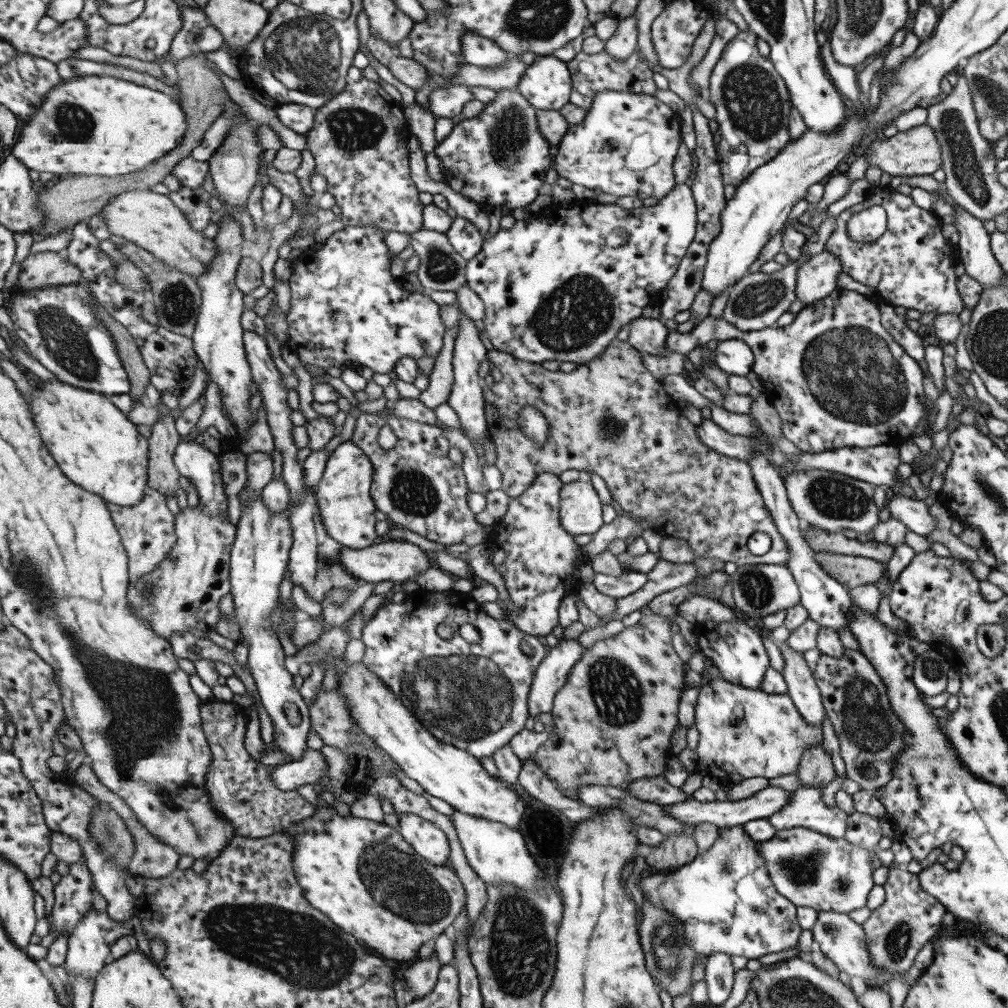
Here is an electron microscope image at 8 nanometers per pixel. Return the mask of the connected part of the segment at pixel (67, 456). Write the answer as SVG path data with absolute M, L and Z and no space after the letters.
M40 379L38 385L32 388L29 404L41 438L57 460L61 471L73 483L89 492L95 492L107 504L131 507L145 500L145 492L149 487L150 439L139 434L137 425L111 402L109 396L63 381Z

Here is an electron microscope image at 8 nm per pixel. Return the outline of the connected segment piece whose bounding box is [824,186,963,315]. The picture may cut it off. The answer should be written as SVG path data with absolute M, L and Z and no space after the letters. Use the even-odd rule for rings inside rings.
M879 187L874 189L869 196L860 203L854 204L835 217L835 228L824 244L824 250L834 254L841 261L841 271L848 275L855 282L865 284L874 288L876 292L894 306L918 310L924 312L938 312L938 314L959 314L962 309L962 302L956 289L956 277L953 267L956 263L955 244L945 240L940 231L941 223L931 213L916 206L911 197L903 195L895 190ZM870 206L882 206L886 212L885 232L871 242L849 242L845 232L846 220L852 214L869 208Z

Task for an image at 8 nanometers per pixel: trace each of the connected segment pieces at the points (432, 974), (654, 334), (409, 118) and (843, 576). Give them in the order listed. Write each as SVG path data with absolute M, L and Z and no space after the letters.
M437 952L429 960L420 960L411 965L403 974L409 1002L419 1000L431 994L438 984L439 974L442 970L437 958Z
M637 317L629 322L629 331L626 341L639 352L647 352L657 356L664 354L664 340L667 330L664 323L658 318Z
M417 102L403 111L411 135L415 135L421 140L421 146L426 154L435 151L438 145L436 116L427 107Z
M815 552L814 561L846 589L874 583L886 569L885 563L864 556Z

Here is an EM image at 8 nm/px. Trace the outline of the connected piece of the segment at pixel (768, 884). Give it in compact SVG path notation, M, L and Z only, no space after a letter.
M742 825L719 828L718 837L710 848L697 853L688 863L672 872L645 869L641 873L639 888L652 907L666 910L681 921L685 943L696 957L703 955L707 958L720 953L729 957L758 959L798 944L801 928L796 919L796 906L775 890L764 860L757 854L756 841L749 838Z

